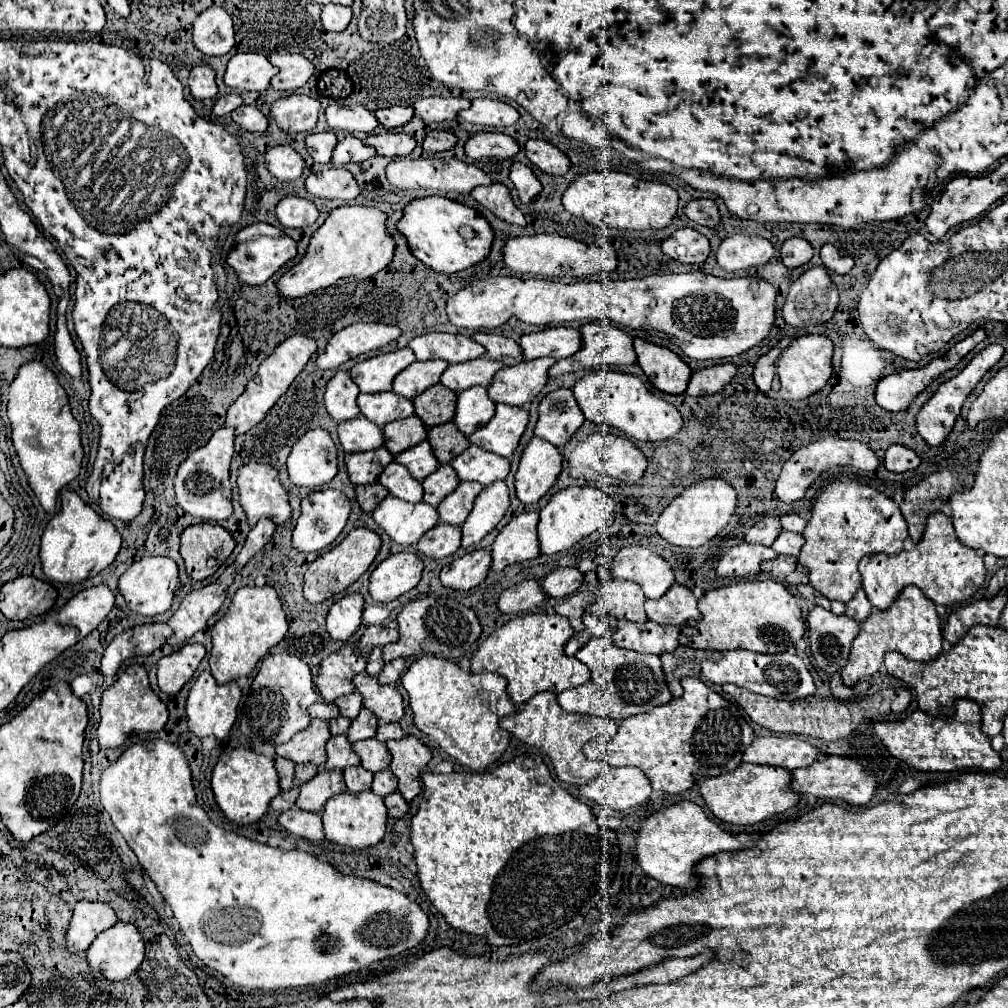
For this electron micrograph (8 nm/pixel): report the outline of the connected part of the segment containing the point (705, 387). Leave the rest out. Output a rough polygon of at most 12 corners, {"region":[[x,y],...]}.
{"region":[[732,363],[700,369],[686,395],[720,393],[736,375]]}

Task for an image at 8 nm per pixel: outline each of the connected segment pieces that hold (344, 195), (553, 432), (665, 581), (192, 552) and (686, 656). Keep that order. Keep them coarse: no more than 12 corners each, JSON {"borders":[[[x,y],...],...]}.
{"borders":[[[348,169],[312,173],[306,191],[314,197],[354,201],[360,187]],[[570,389],[540,401],[534,435],[564,447],[586,421]],[[624,547],[614,579],[634,581],[646,599],[672,585],[670,563],[646,547]],[[200,523],[180,537],[186,573],[202,581],[236,547],[230,531]],[[678,647],[660,655],[668,689],[682,695],[682,677],[698,677],[704,659],[722,653]]]}

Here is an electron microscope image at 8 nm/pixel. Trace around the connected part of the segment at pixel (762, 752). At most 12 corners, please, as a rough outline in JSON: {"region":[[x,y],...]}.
{"region":[[796,735],[756,737],[744,763],[788,771],[818,759],[818,747]]}

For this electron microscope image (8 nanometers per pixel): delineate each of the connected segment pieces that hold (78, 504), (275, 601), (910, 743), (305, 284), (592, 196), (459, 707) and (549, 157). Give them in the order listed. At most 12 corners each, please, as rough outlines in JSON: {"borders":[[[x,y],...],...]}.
{"borders":[[[76,493],[42,535],[42,571],[80,583],[108,567],[120,533]],[[240,587],[212,627],[218,683],[248,677],[288,631],[274,587]],[[980,705],[952,717],[914,711],[876,723],[892,757],[916,771],[996,771]],[[344,205],[280,277],[282,297],[340,279],[362,281],[392,261],[388,215]],[[622,171],[578,175],[562,205],[596,227],[670,225],[678,193]],[[424,655],[402,675],[414,725],[484,771],[516,713],[504,677]],[[542,139],[526,143],[526,157],[548,175],[564,175],[570,159]]]}

